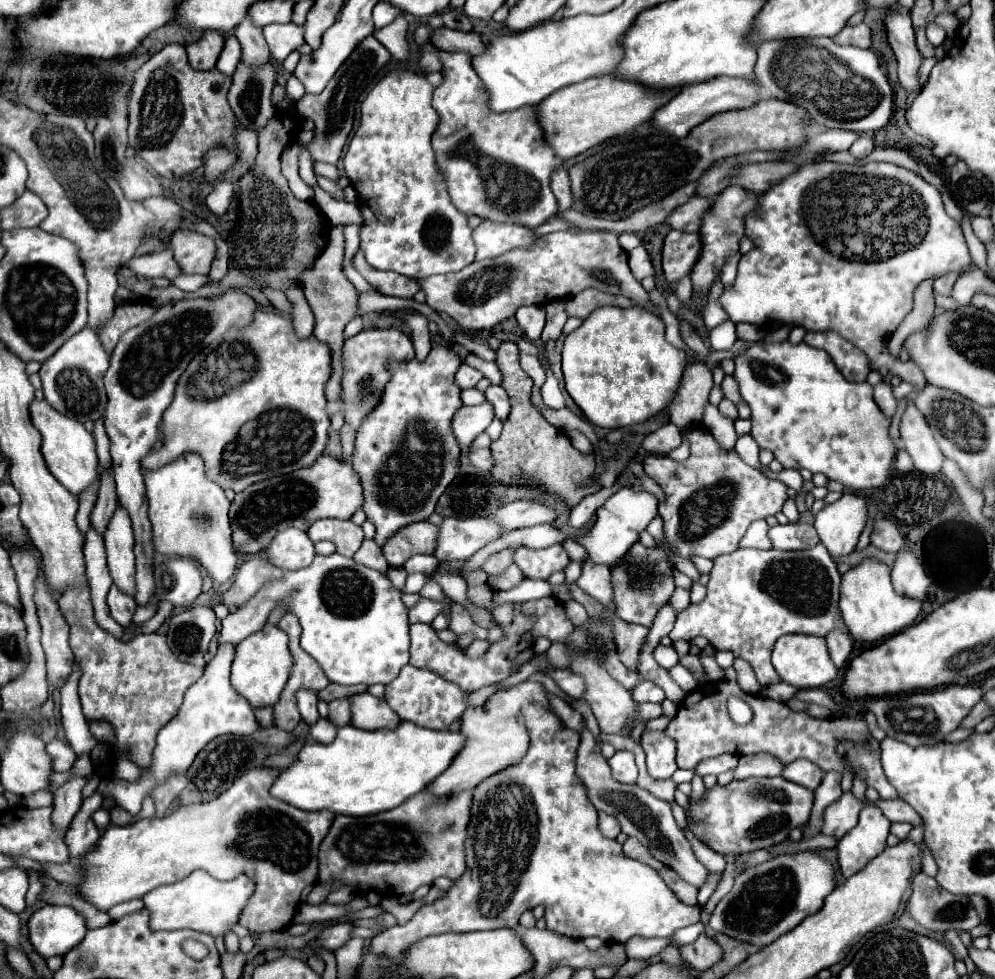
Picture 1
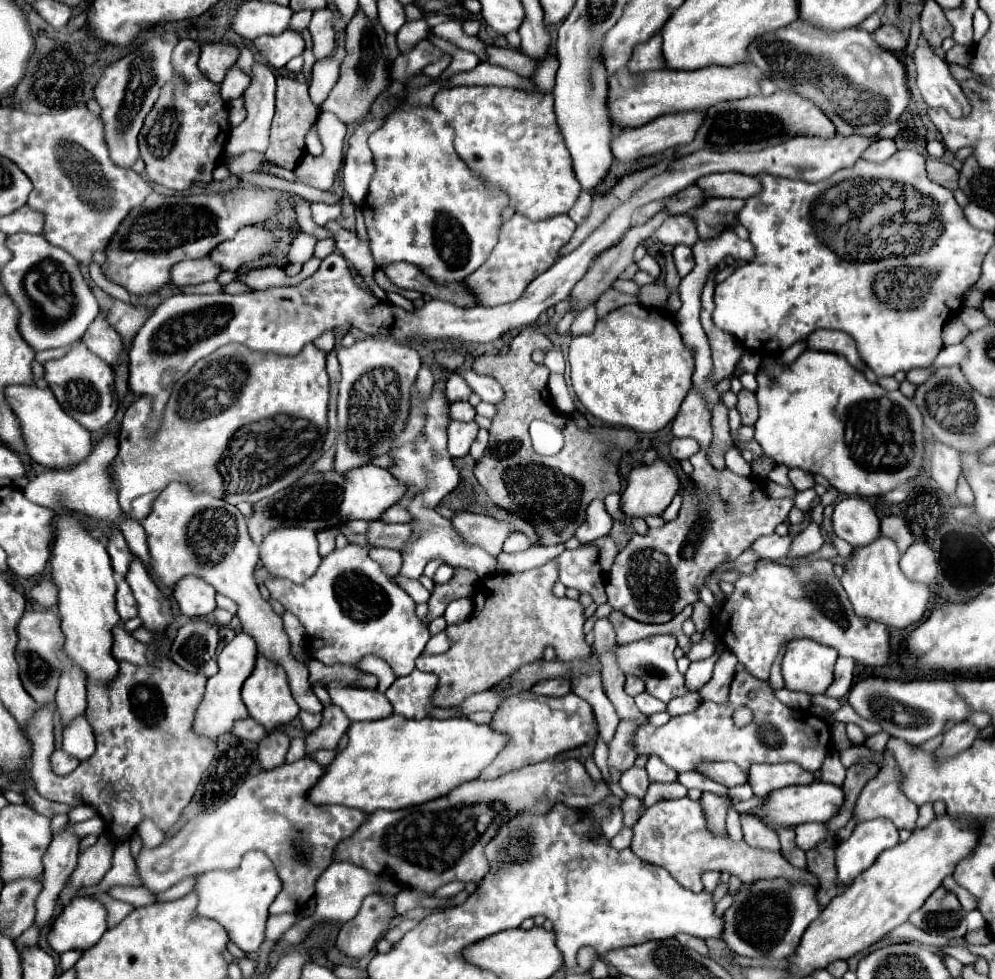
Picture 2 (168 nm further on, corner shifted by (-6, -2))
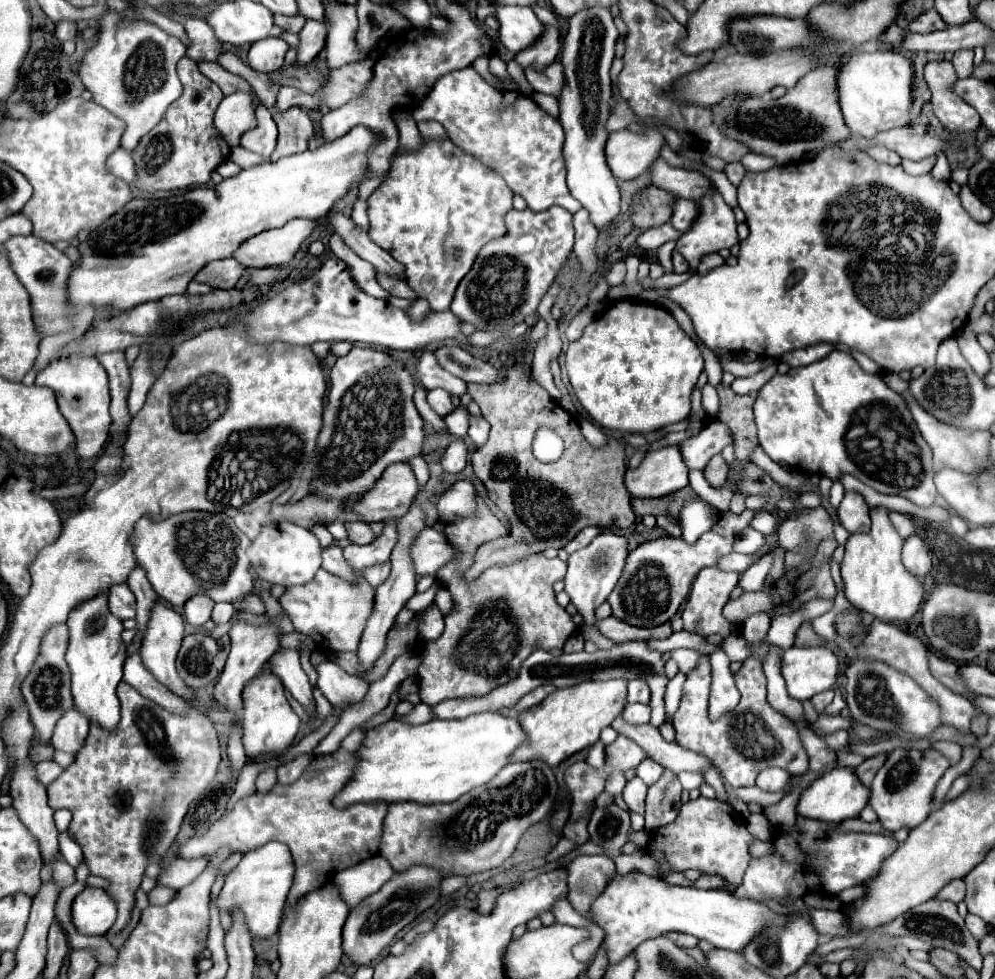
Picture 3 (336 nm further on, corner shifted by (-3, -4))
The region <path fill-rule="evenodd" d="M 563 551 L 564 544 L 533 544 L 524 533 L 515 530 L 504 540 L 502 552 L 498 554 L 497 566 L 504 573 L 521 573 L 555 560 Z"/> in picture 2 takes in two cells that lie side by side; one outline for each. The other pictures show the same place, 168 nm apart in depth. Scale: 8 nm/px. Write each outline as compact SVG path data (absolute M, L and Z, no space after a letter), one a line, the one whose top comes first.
M512 531L504 540L502 552L515 553L531 547L532 541L520 531Z
M532 544L524 551L515 553L500 552L497 558L497 566L504 573L521 573L534 570L548 561L555 560L555 557L565 551L564 544L545 546Z

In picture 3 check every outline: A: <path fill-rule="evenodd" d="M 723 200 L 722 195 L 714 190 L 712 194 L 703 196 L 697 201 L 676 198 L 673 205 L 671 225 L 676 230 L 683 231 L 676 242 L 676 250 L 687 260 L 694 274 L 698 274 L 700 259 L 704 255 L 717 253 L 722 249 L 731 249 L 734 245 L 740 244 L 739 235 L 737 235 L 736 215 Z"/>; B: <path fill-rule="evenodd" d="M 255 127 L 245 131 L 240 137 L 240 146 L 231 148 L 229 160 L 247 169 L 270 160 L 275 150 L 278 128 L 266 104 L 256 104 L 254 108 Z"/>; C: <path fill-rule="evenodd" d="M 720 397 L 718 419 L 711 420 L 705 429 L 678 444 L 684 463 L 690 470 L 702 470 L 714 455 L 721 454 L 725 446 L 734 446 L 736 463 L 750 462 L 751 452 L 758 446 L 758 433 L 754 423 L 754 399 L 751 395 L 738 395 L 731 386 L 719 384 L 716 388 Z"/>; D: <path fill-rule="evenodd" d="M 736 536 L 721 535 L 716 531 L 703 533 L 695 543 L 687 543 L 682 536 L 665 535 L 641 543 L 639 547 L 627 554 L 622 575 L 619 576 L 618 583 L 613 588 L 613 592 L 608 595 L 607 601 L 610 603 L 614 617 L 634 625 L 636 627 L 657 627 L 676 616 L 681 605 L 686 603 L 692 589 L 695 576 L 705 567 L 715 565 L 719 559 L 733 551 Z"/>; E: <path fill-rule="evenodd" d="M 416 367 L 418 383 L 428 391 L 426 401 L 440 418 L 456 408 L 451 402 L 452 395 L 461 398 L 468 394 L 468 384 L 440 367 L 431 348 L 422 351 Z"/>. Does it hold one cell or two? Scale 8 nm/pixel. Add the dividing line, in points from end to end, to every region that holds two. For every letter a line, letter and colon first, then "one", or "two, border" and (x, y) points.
A: two, border (697, 201), (698, 214), (692, 225), (683, 231)
B: two, border (240, 146), (260, 154), (265, 160)
C: two, border (718, 417), (728, 426), (734, 439), (734, 445)
D: one
E: two, border (427, 390), (442, 387), (451, 395)

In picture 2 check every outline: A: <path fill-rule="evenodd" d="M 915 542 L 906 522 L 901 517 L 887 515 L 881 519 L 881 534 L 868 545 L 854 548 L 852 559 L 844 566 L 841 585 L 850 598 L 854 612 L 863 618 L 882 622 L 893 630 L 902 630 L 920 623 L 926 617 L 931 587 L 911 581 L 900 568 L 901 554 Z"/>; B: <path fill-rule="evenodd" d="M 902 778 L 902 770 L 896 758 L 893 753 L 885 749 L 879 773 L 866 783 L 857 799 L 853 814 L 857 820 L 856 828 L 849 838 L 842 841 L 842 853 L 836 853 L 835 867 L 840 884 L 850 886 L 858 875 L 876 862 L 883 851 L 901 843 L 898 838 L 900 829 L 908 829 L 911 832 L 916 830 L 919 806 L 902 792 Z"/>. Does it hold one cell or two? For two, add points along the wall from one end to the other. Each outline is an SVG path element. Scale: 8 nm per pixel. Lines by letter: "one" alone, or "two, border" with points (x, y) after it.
A: two, border (880, 534), (891, 538), (901, 553)
B: two, border (857, 822), (883, 817), (899, 829)

